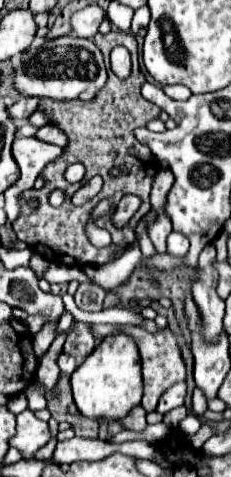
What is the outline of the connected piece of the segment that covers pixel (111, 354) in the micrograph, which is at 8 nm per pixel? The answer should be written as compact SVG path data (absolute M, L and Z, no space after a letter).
M121 333L101 341L97 349L73 371L71 387L75 405L81 411L81 415L97 421L119 421L127 417L129 411L141 403L143 397L141 363L135 343Z

